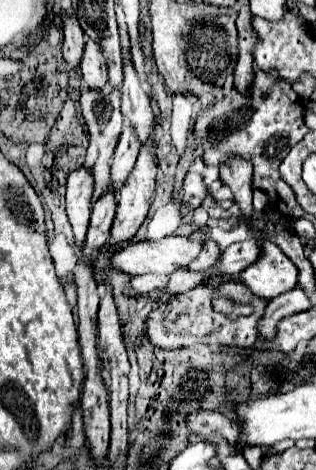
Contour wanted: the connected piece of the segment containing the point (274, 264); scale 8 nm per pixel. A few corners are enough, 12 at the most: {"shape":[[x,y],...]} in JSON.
{"shape":[[259,232],[261,254],[239,280],[271,300],[297,284],[295,264]]}

